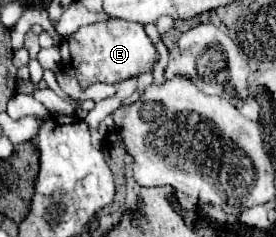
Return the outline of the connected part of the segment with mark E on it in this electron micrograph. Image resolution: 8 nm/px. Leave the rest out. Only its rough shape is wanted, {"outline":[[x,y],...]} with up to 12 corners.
{"outline":[[109,19],[67,35],[83,89],[149,73],[159,61],[141,23]]}

